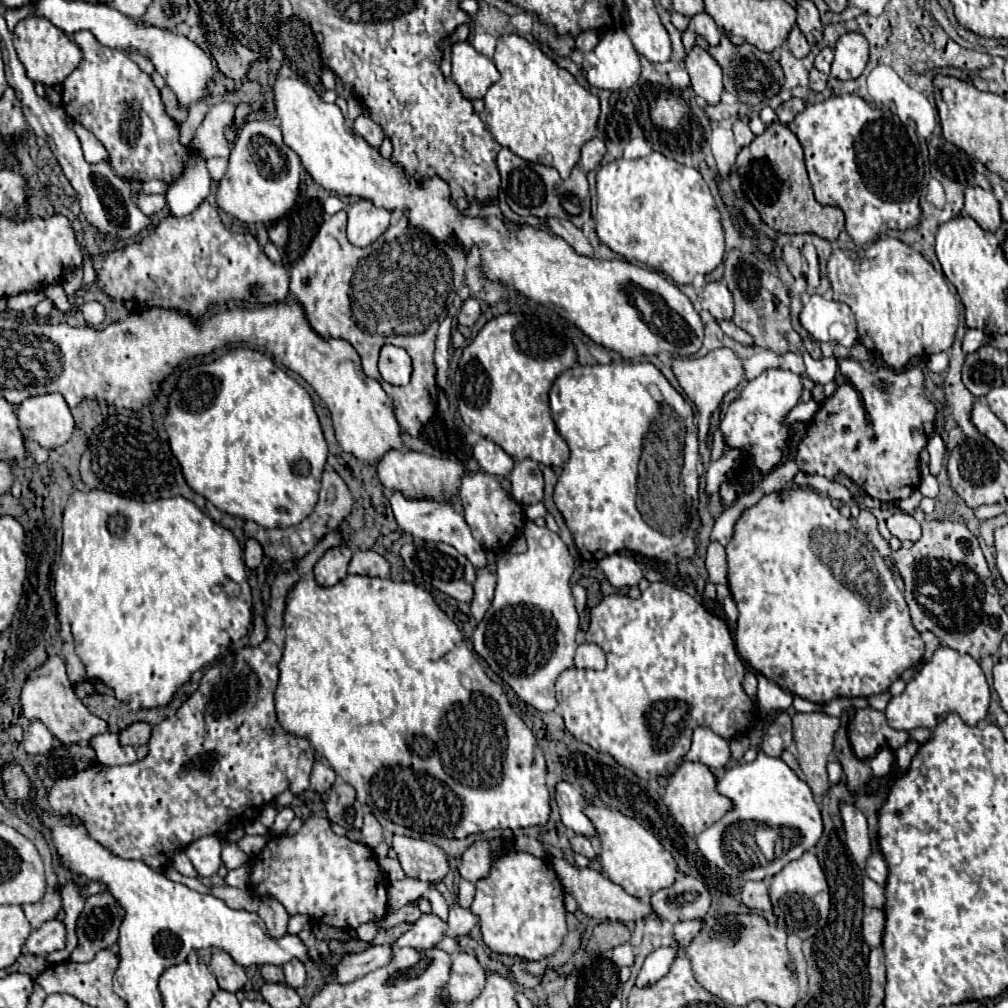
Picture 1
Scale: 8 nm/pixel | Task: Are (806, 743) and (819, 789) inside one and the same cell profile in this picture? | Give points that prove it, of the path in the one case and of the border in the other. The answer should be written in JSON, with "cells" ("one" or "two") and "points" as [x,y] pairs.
{"cells":"one","points":[[818,785]]}

